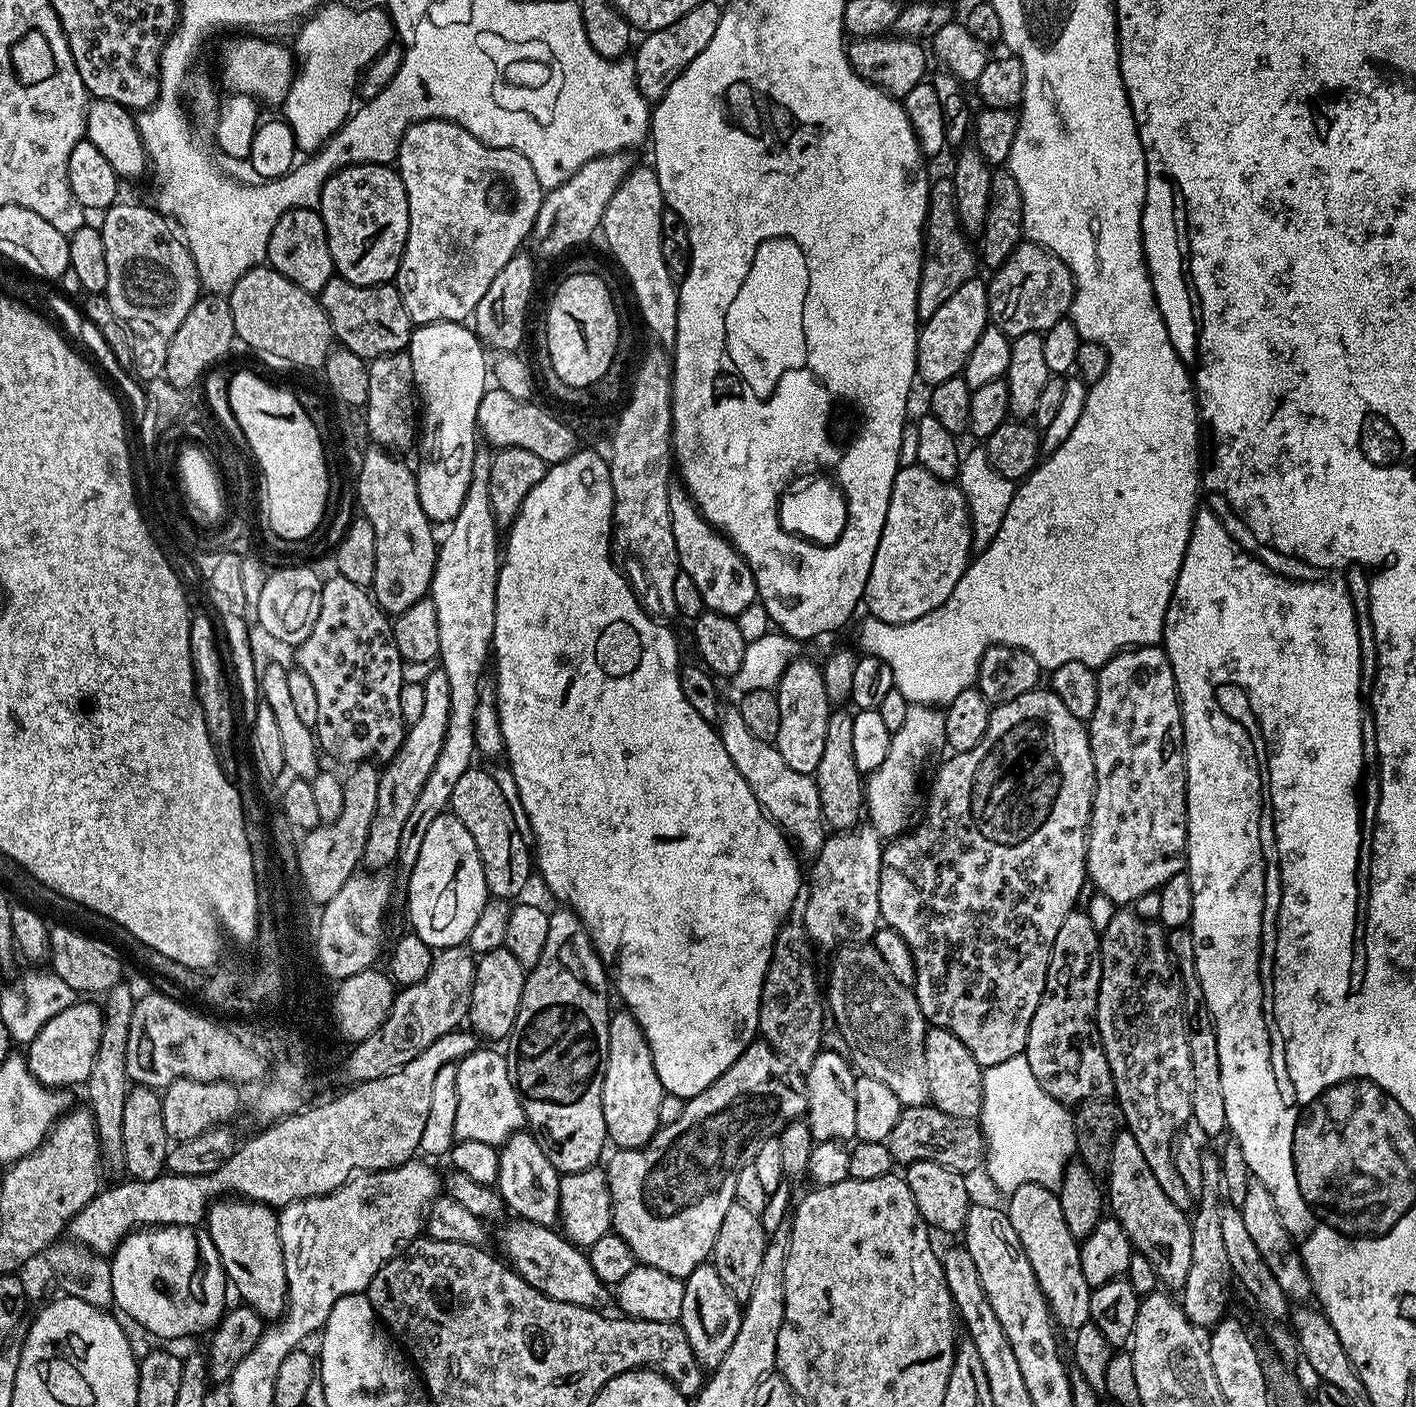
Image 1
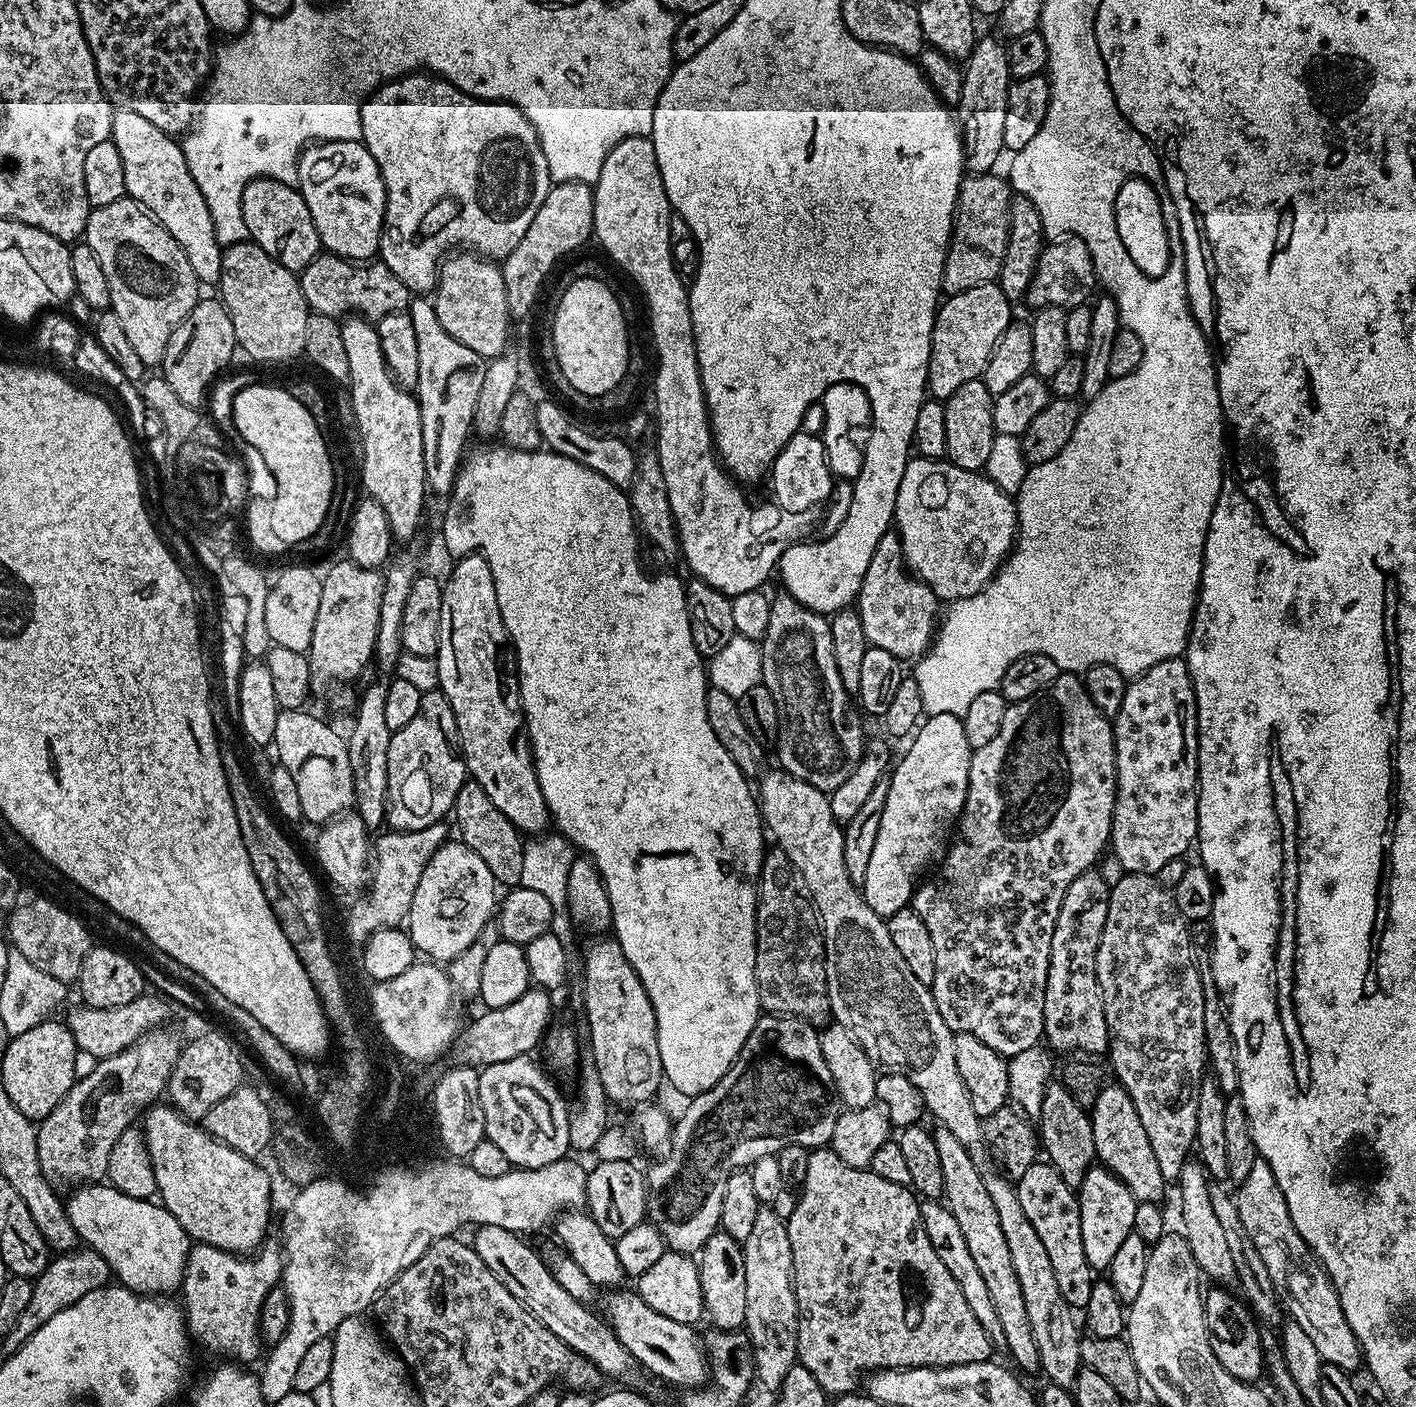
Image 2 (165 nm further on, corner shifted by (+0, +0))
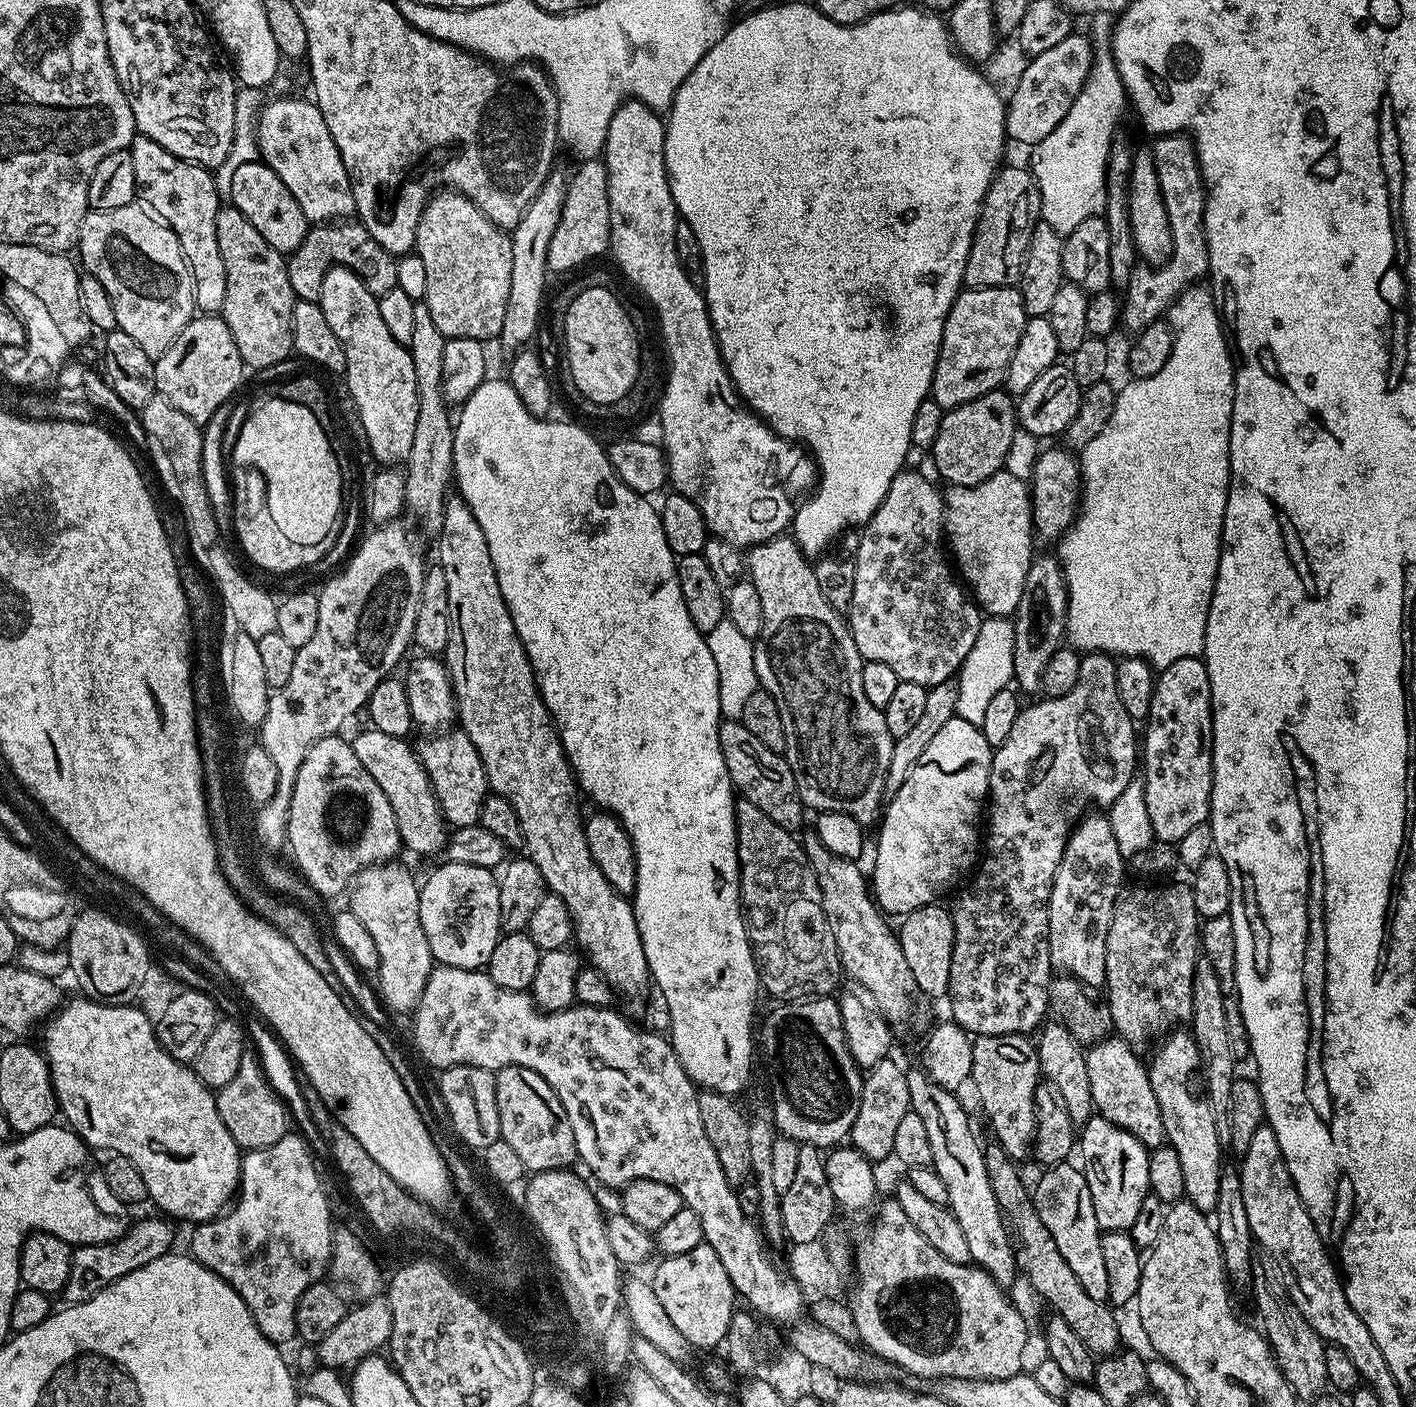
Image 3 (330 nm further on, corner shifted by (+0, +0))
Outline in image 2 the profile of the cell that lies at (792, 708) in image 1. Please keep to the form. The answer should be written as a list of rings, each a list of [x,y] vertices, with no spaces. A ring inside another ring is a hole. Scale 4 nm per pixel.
[[[779,595],[771,597],[770,626],[766,626],[766,634],[760,644],[764,675],[762,683],[770,690],[770,694],[774,694],[774,702],[778,702],[780,729],[774,748],[775,751],[780,751],[779,767],[783,771],[830,794],[838,786],[842,786],[846,778],[850,778],[863,758],[866,735],[860,729],[859,718],[848,716],[850,694],[845,690],[838,674],[838,666],[834,662],[834,642],[830,642],[829,617],[802,606],[792,596]]]

